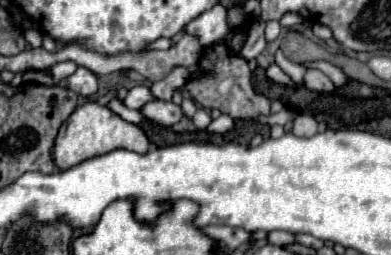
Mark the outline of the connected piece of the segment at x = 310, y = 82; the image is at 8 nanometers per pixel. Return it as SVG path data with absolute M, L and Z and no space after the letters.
M308 69L306 75L304 75L304 85L312 91L324 91L324 93L330 93L334 91L334 83L318 69Z

